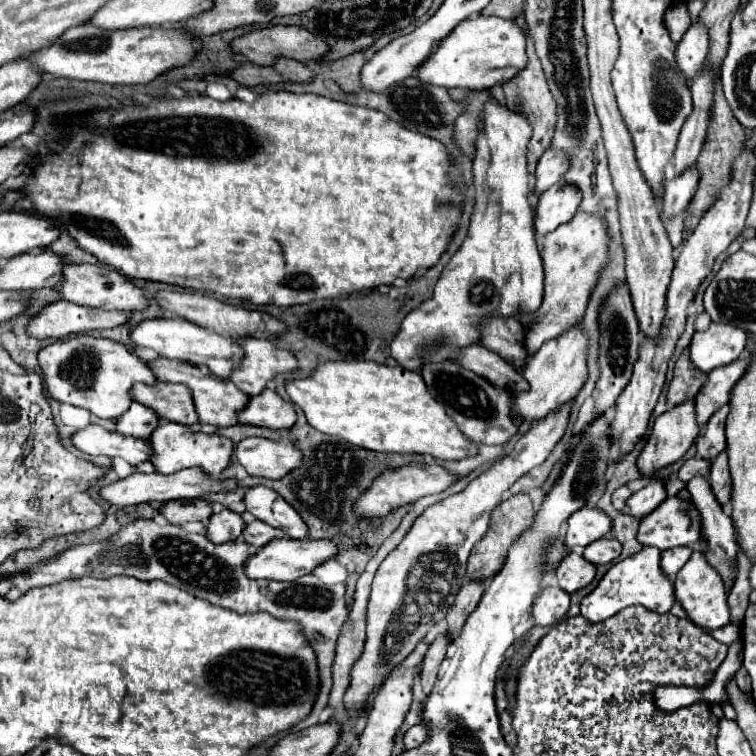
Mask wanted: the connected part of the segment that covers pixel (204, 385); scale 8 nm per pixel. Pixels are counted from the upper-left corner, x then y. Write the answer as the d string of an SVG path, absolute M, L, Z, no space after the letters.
M155 358L155 360L147 362L147 364L149 364L149 368L153 370L153 374L155 374L155 378L159 382L181 382L181 384L189 386L189 390L193 394L193 404L195 404L197 414L199 414L199 422L213 424L213 426L231 426L231 424L237 424L235 412L241 410L241 406L247 404L249 396L243 394L241 390L237 390L231 380L217 378L213 372L207 370L207 366L195 366L195 364L181 362L181 360Z

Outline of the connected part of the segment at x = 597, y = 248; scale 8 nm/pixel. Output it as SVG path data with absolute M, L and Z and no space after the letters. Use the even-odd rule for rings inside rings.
M577 212L571 222L561 224L555 232L549 232L543 238L543 268L545 268L543 302L539 310L521 312L517 316L525 330L523 346L527 350L527 356L533 356L543 342L559 338L567 328L575 326L583 318L589 294L605 262L607 262L607 232L599 216Z

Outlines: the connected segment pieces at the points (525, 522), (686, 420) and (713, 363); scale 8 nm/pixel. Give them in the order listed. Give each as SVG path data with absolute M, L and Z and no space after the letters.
M521 492L521 494L513 494L511 498L507 498L505 502L501 502L493 514L491 514L491 522L489 522L489 530L485 534L485 538L481 542L477 542L477 546L471 550L469 560L467 560L467 578L491 578L493 574L497 574L497 570L501 570L507 550L509 546L521 536L521 532L525 532L533 520L533 502L529 498L529 494Z
M685 402L683 406L675 406L667 412L663 412L655 424L653 424L653 432L651 436L647 438L641 454L637 456L637 470L651 478L655 472L659 472L663 466L669 466L673 464L675 460L683 458L683 454L689 450L689 446L693 444L695 436L699 434L699 426L695 422L695 408L693 408L693 402Z
M711 324L705 332L695 332L689 358L701 372L711 372L719 366L731 364L745 348L745 330L731 324Z

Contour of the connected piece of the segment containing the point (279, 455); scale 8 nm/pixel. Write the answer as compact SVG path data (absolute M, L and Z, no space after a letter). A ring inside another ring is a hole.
M245 438L237 444L235 456L251 476L283 478L301 464L301 452L293 444L279 444L267 438Z

